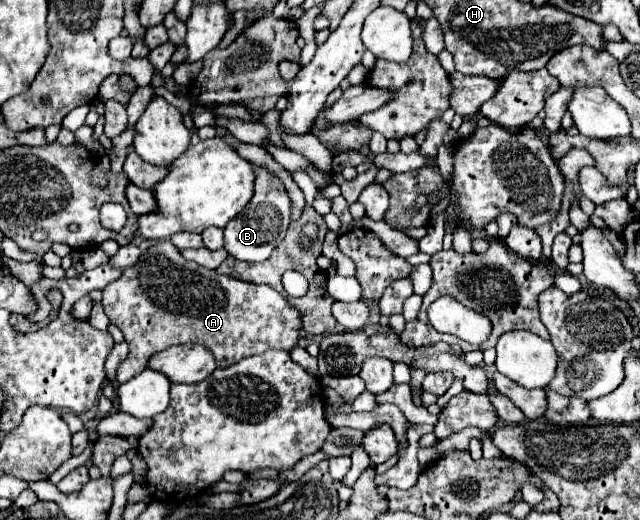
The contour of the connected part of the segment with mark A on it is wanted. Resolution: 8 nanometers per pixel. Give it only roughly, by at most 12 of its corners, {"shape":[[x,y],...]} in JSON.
{"shape":[[171,241],[103,289],[129,355],[197,341],[217,367],[293,349],[269,285],[185,261]]}

